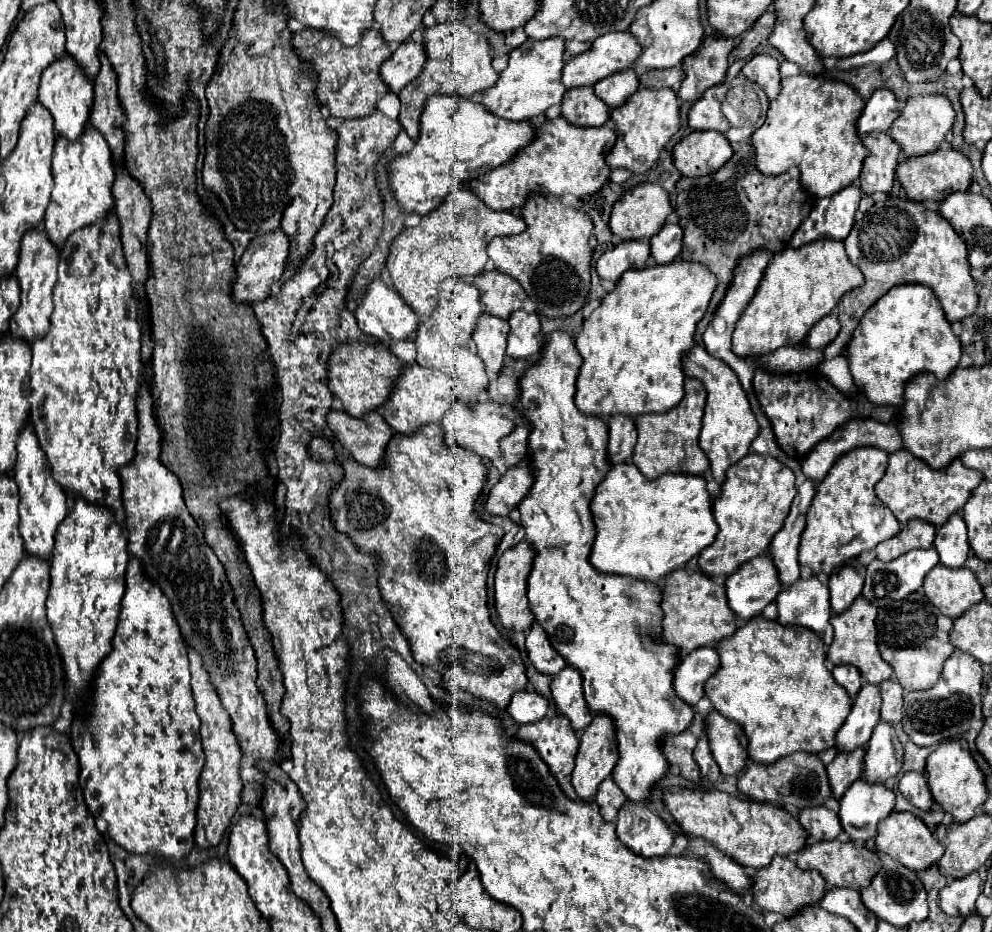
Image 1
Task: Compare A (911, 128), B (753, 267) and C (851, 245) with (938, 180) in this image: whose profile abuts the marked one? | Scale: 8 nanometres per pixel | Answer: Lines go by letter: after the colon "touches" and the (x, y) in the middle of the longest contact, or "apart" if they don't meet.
A: touches (921, 155)
B: apart
C: touches (914, 200)

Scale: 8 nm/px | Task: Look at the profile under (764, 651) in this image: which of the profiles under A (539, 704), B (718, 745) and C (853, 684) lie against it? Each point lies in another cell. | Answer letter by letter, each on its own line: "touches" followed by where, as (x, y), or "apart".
A: apart
B: touches (740, 727)
C: touches (841, 685)

